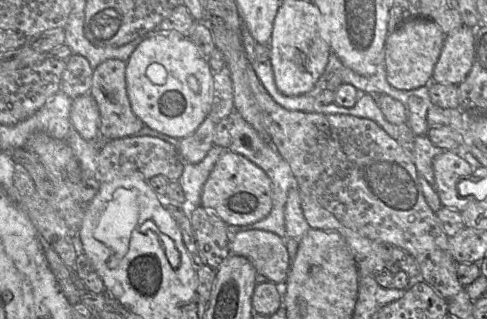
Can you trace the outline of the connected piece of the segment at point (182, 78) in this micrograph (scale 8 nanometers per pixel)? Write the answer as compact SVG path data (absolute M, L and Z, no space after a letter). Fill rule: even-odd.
M177 31L149 32L137 45L126 63L127 94L133 113L149 128L162 134L181 139L192 134L208 116L212 105L213 72L196 45ZM153 63L161 64L167 72L165 83L154 84L146 75L146 70ZM194 75L200 85L198 92L188 85L188 77Z

